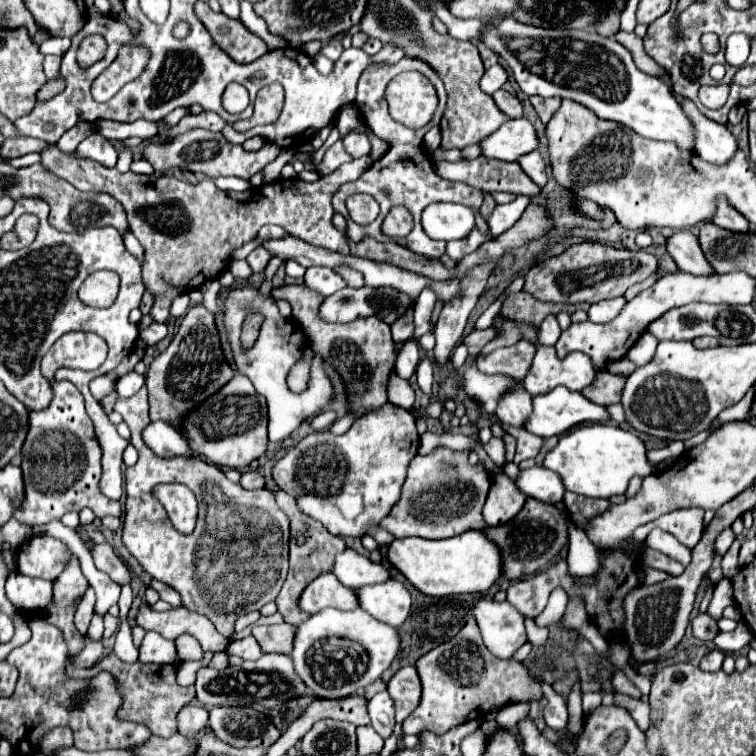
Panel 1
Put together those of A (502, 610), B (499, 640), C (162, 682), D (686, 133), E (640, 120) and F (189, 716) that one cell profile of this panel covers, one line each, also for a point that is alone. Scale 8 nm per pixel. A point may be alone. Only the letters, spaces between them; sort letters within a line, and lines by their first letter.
A B
C
D E
F

